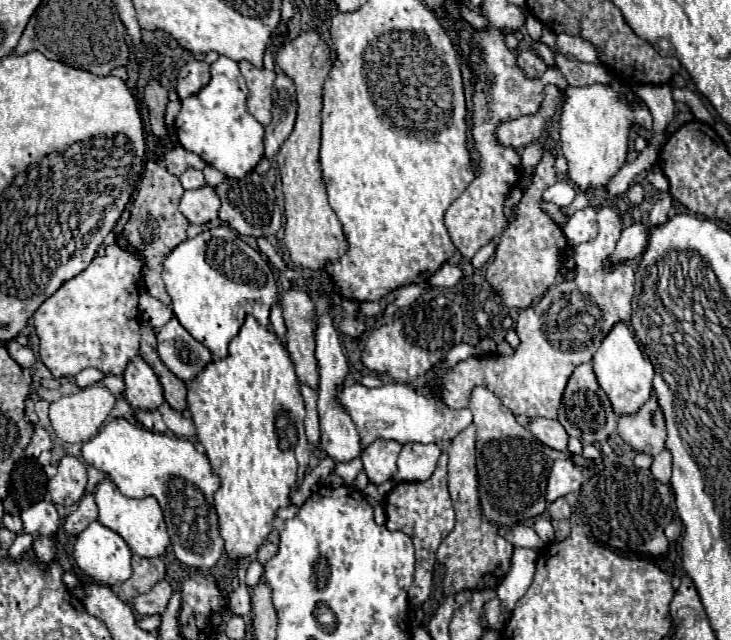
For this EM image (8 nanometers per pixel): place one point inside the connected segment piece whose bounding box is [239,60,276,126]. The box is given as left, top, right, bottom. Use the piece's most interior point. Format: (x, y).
(259, 80)

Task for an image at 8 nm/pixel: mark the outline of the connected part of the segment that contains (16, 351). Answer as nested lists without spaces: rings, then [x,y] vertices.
[[[12,340],[7,346],[10,356],[22,367],[31,368],[35,361],[35,355],[33,351],[28,346],[22,346]]]

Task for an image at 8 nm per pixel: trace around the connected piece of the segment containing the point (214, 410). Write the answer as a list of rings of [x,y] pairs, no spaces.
[[[253,316],[245,318],[239,334],[229,344],[229,354],[219,360],[211,360],[189,384],[187,406],[197,426],[197,438],[205,446],[205,454],[213,466],[213,472],[221,478],[221,488],[215,492],[215,510],[219,516],[219,530],[225,540],[225,552],[233,558],[247,558],[257,552],[269,534],[269,522],[277,508],[289,506],[291,488],[297,482],[297,452],[307,448],[305,436],[305,402],[301,398],[301,386],[295,376],[293,362],[281,338],[263,328]]]

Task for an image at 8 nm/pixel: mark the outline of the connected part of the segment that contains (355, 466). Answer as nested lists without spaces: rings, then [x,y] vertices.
[[[357,457],[347,463],[336,463],[333,472],[339,475],[346,485],[351,485],[358,473],[362,470],[361,458]]]

